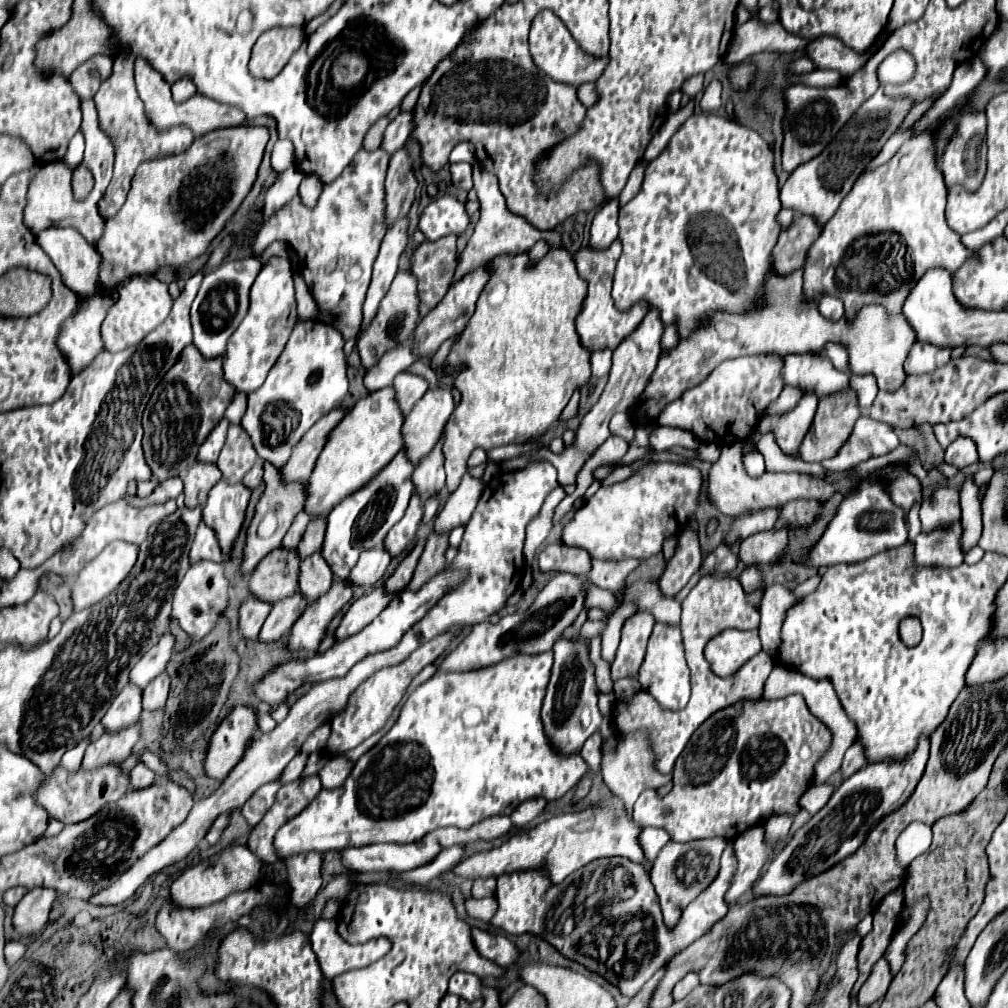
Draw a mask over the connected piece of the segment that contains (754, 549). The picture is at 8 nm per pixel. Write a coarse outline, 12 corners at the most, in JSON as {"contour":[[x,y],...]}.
{"contour":[[772,527],[746,537],[746,565],[774,565],[784,557],[788,529]]}

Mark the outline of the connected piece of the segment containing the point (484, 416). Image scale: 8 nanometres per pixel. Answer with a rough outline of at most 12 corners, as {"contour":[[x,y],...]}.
{"contour":[[564,247],[498,255],[444,369],[446,487],[590,383]]}

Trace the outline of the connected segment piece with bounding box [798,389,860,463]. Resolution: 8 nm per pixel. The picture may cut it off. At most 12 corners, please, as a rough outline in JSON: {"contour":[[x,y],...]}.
{"contour":[[854,389],[820,399],[800,459],[834,457],[860,417]]}

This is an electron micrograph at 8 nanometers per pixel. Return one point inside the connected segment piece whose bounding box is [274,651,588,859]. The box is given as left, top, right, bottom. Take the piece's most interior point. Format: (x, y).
(466, 746)

